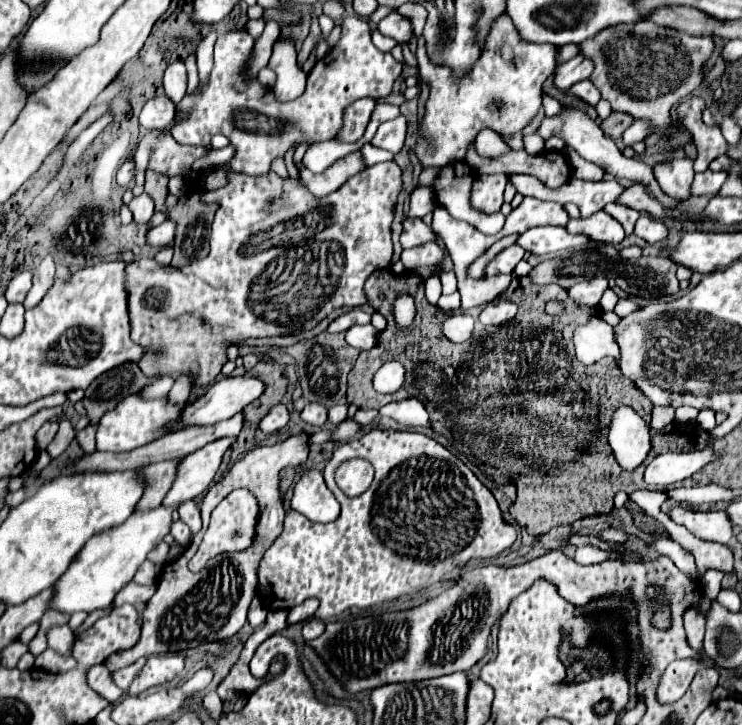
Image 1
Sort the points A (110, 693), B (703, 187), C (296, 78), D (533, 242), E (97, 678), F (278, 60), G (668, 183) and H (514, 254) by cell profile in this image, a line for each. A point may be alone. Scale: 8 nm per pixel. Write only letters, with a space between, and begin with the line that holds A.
A E
B
C F
D
G
H

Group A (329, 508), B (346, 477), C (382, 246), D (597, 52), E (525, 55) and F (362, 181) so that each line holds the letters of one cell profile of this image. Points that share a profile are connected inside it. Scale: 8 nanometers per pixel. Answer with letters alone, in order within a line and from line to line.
A
B
C F
D
E

